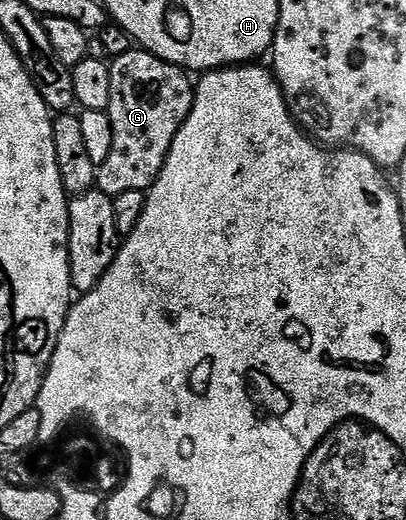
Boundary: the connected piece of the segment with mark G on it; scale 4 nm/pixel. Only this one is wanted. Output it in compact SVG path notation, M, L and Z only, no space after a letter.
M141 49L113 56L110 72L112 153L108 153L108 161L97 164L96 187L111 197L133 191L147 192L160 177L172 141L190 116L195 84L183 68Z

